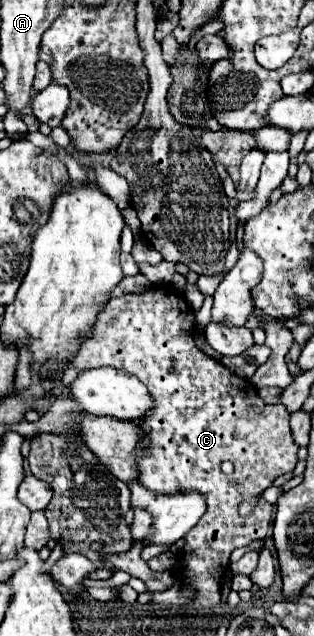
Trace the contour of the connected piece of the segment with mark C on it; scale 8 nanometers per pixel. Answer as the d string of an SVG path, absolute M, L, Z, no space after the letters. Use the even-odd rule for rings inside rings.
M155 286L139 292L125 294L119 298L111 298L105 310L99 314L95 334L85 340L79 354L75 356L77 372L88 369L110 366L121 368L133 376L137 376L151 392L155 400L153 412L145 420L141 420L141 428L145 430L145 442L139 452L139 480L141 484L155 494L175 494L185 490L197 490L207 498L207 512L199 520L199 524L185 536L183 562L185 568L177 574L185 586L195 588L195 598L187 604L189 608L215 608L221 604L221 578L229 568L229 556L235 548L249 546L255 540L263 540L267 536L273 506L263 500L263 492L275 482L277 476L287 474L297 464L297 444L291 436L289 428L289 412L281 408L281 404L265 404L257 388L231 374L221 362L203 354L191 336L193 330L193 308L185 296L171 288ZM229 460L235 466L233 474L221 472L221 462ZM257 498L257 506L247 518L239 516L239 504Z

